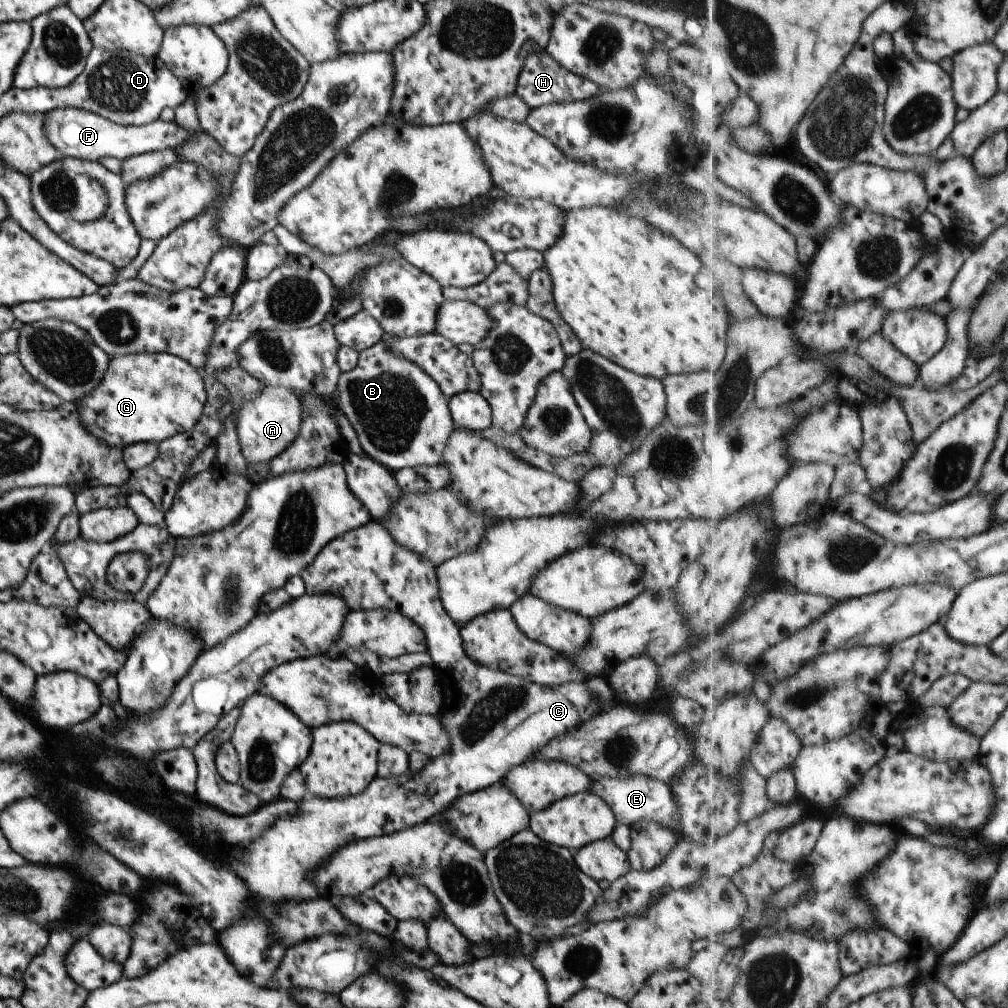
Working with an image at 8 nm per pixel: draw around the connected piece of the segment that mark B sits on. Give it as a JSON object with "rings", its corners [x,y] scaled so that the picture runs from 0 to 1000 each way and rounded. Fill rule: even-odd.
{"rings":[[[385,332],[379,334],[371,343],[356,349],[353,365],[338,370],[334,385],[338,397],[336,407],[343,411],[345,419],[351,424],[361,450],[381,461],[386,467],[417,461],[436,461],[450,427],[445,397],[437,387],[436,381],[415,361],[403,357],[401,353],[393,353],[393,349],[385,345],[383,335]]]}

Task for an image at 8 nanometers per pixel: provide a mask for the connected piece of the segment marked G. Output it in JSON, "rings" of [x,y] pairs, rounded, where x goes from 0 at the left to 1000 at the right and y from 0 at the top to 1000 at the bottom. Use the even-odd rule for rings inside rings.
{"rings":[[[127,351],[109,356],[99,383],[75,399],[79,417],[107,442],[157,439],[189,428],[202,407],[205,389],[194,364],[170,351]]]}

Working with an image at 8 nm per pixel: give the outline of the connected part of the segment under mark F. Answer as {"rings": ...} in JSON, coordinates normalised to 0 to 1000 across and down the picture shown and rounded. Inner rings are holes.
{"rings":[[[73,106],[58,107],[46,112],[44,131],[52,145],[60,149],[63,156],[97,161],[99,158],[111,155],[122,160],[140,153],[165,148],[173,149],[189,135],[189,131],[187,129],[177,127],[174,120],[163,121],[157,118],[151,123],[141,125],[118,124],[91,110]]]}

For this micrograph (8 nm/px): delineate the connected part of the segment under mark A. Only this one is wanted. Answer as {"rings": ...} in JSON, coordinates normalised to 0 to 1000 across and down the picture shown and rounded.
{"rings":[[[265,383],[252,395],[242,397],[240,403],[232,405],[234,427],[243,457],[256,463],[273,455],[282,448],[296,433],[300,421],[300,401],[298,394],[286,385]]]}

